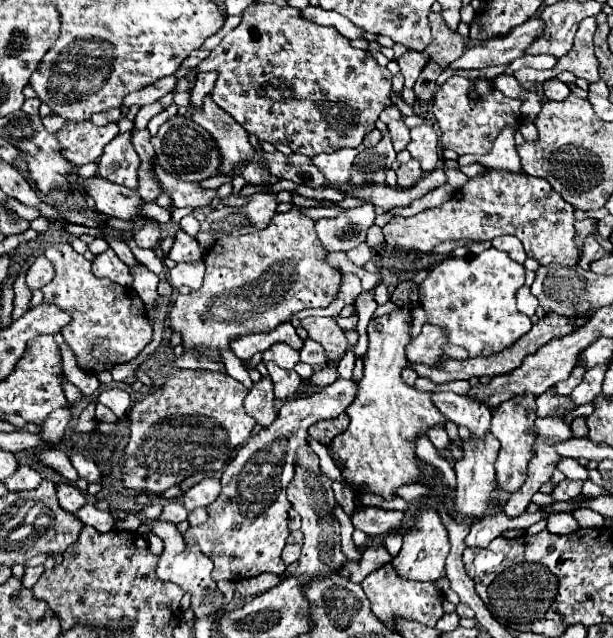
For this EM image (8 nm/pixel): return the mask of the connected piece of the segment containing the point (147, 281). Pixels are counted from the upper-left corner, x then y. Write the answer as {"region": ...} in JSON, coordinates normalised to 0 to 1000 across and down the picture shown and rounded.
{"region":[[[223,415],[223,418],[210,418],[214,431],[217,431],[217,456],[233,469],[233,475],[240,478],[240,487],[246,487],[246,478],[253,472],[256,459],[256,444],[259,434],[243,425],[237,415]]]}

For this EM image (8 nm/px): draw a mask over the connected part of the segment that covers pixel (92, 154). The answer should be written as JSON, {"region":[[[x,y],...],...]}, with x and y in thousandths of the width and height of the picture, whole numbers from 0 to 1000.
{"region":[[[82,180],[67,188],[73,202],[96,218],[103,246],[122,259],[158,252],[168,230],[194,208],[191,193],[158,199],[148,190],[116,193],[96,180]]]}

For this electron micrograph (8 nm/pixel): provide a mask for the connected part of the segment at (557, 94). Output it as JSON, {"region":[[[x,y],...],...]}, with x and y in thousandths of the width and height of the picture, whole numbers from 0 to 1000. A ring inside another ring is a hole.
{"region":[[[896,124],[886,130],[886,146],[892,155],[899,158],[918,158],[928,152],[928,136],[922,130],[915,130],[912,124]]]}

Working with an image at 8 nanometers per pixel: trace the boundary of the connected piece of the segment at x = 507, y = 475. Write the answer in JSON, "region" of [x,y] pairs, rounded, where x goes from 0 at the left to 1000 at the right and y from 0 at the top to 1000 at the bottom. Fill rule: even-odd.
{"region":[[[850,616],[850,619],[837,619],[830,629],[817,632],[808,644],[804,644],[804,657],[801,657],[801,679],[817,691],[817,707],[814,707],[814,719],[808,726],[808,738],[811,738],[811,754],[814,763],[821,763],[830,773],[840,773],[860,751],[860,729],[866,723],[866,716],[873,716],[873,704],[869,694],[876,688],[876,676],[873,676],[873,625],[876,619],[866,616]]]}

